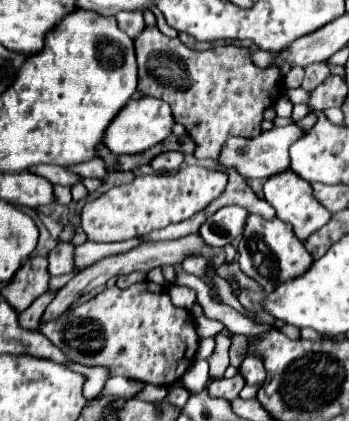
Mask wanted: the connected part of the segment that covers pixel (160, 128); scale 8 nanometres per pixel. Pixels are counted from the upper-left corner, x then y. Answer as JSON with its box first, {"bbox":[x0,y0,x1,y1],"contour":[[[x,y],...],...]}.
{"bbox":[102,96,174,154],"contour":[[[144,96],[140,100],[130,100],[114,116],[114,122],[110,122],[110,126],[106,128],[102,142],[114,154],[138,154],[160,144],[166,136],[170,136],[172,126],[174,126],[174,116],[170,114],[170,106],[158,98]]]}

